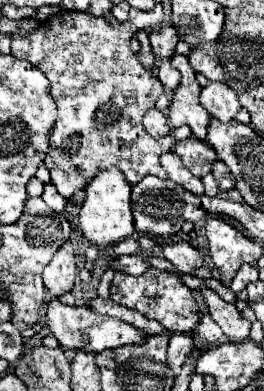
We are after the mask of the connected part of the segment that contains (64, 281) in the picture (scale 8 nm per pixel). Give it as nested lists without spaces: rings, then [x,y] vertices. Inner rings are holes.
[[[66,242],[50,260],[50,264],[44,268],[44,286],[50,290],[52,296],[60,298],[62,294],[70,292],[74,288],[78,274],[76,266],[76,254],[70,242]]]

